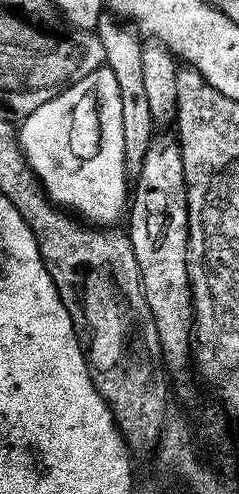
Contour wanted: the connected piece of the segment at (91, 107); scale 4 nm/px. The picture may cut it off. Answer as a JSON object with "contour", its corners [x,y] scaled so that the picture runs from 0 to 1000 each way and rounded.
{"contour":[[[423,134],[397,146],[347,154],[347,162],[276,174],[255,188],[230,192],[213,202],[197,202],[197,211],[163,211],[163,219],[146,219],[146,227],[130,227],[109,239],[84,241],[71,285],[88,289],[88,310],[105,316],[105,328],[134,340],[155,366],[188,379],[209,409],[301,429],[310,435],[335,437],[360,451],[393,457],[456,462],[502,451],[490,449],[502,441],[510,447],[531,425],[531,368],[523,377],[531,354],[523,348],[523,310],[515,308],[515,219],[498,204],[498,168],[485,166],[456,134]]]}

